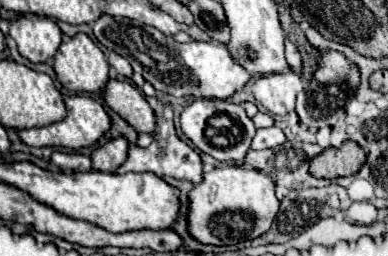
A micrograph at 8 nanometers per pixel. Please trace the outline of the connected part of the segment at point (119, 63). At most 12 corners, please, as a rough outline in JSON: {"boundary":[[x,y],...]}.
{"boundary":[[116,52],[108,54],[108,62],[120,76],[132,78],[132,66]]}

